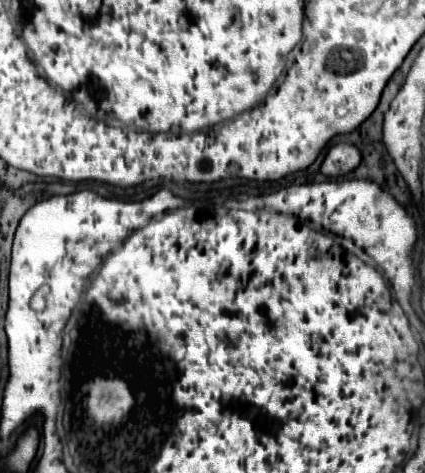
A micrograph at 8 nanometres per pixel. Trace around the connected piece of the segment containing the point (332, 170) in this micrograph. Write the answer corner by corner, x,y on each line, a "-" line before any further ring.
337,142
329,148
321,172
325,176
345,176
353,172
361,162
361,150
351,142

